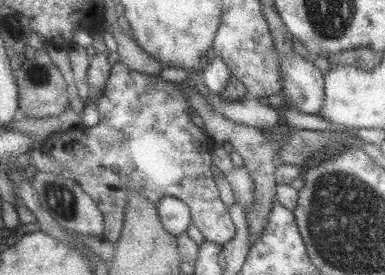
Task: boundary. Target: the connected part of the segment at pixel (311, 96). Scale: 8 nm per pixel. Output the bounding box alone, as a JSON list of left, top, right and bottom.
[279,54,324,115]

